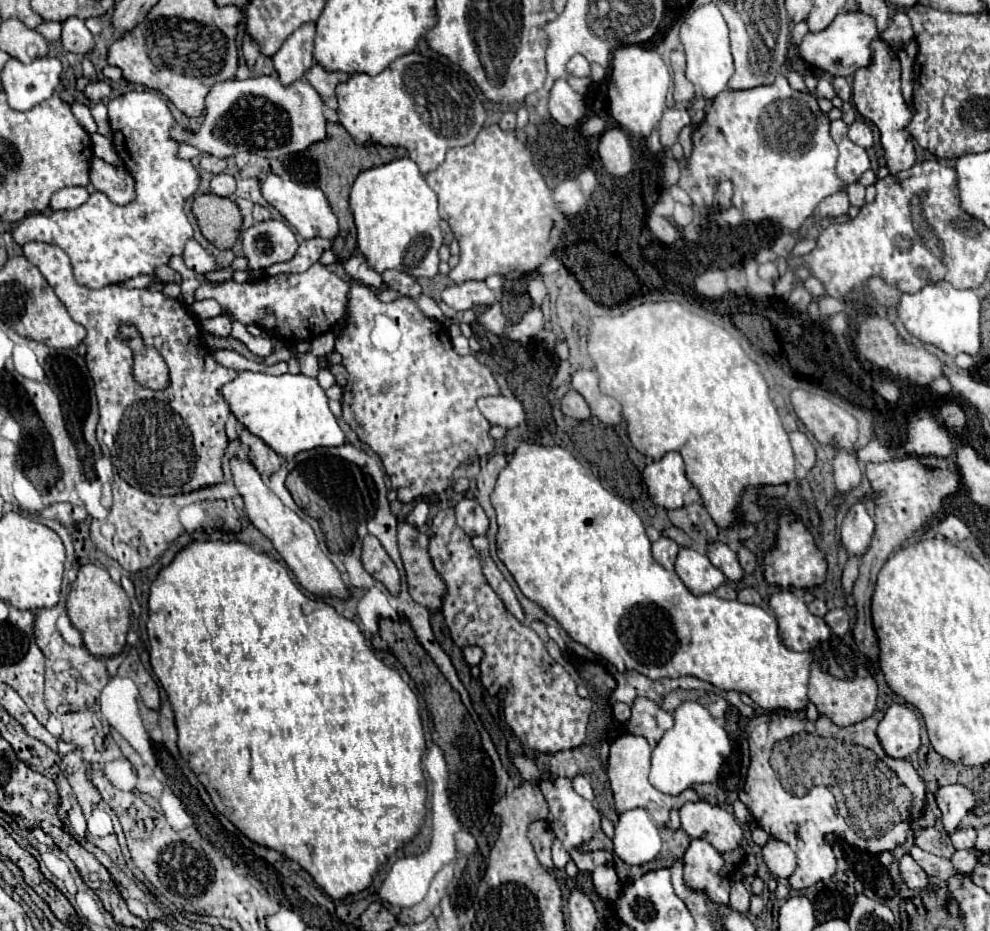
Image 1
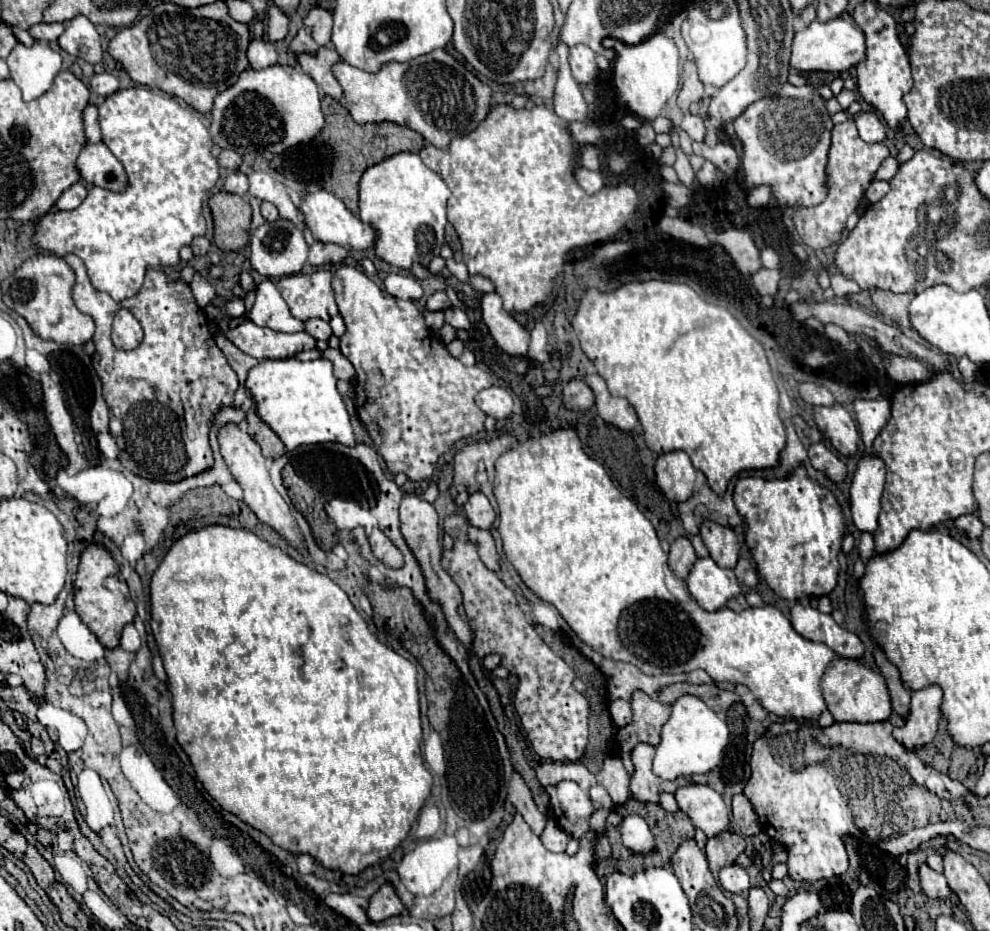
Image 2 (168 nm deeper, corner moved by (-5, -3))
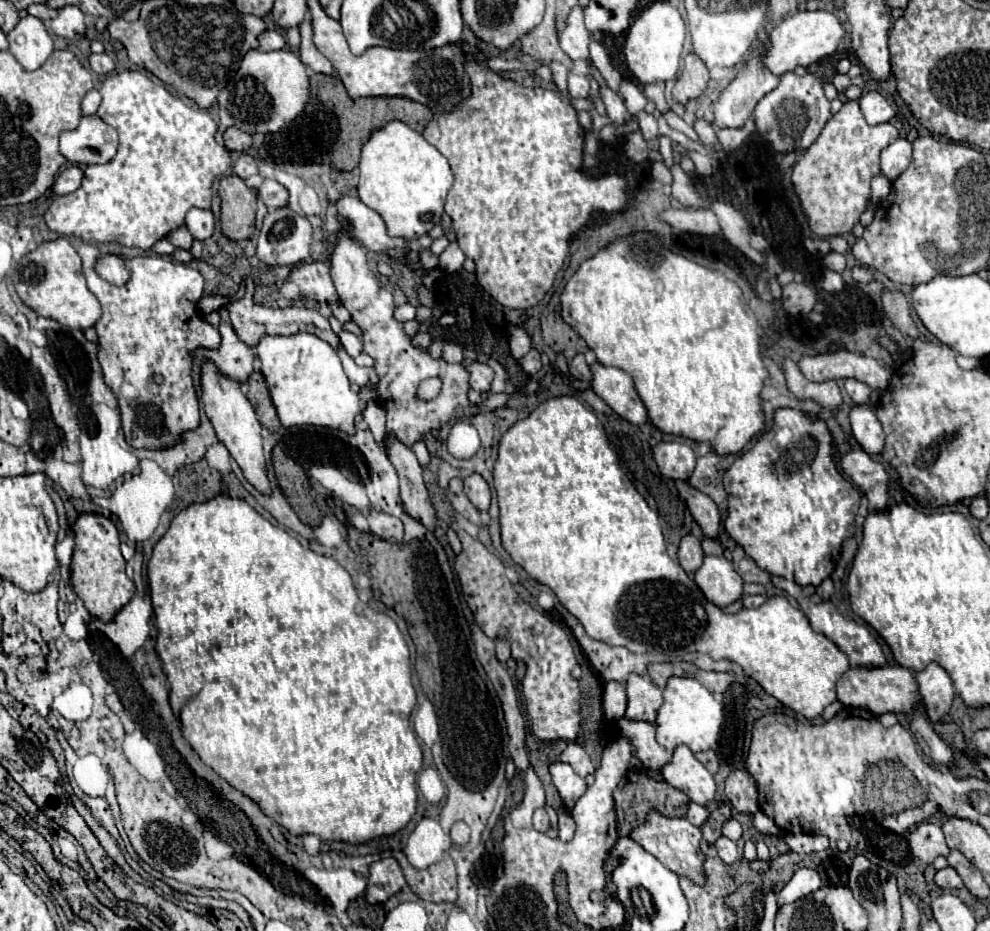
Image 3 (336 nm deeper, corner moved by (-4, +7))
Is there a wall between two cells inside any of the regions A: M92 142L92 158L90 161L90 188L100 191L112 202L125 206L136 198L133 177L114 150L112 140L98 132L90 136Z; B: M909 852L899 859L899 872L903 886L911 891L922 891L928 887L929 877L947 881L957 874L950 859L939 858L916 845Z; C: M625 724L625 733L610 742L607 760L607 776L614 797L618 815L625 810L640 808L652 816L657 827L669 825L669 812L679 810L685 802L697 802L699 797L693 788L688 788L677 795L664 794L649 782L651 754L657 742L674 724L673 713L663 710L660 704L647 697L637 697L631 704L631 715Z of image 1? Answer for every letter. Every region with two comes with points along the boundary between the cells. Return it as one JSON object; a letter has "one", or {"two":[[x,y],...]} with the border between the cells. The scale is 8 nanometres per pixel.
{"A":{"two":[[92,155],[116,165],[121,164]]},"B":{"two":[[909,854],[919,865],[929,876]]},"C":{"two":[[625,733],[641,736],[652,748]]}}

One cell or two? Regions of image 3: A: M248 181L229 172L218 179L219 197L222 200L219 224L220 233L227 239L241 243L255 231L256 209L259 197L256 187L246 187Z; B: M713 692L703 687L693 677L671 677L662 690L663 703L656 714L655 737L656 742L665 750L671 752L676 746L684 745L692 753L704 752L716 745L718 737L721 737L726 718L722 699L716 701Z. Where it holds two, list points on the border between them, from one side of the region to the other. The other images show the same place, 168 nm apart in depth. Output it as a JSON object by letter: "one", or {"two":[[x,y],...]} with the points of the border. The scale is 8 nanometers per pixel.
{"A":"one","B":"one"}

